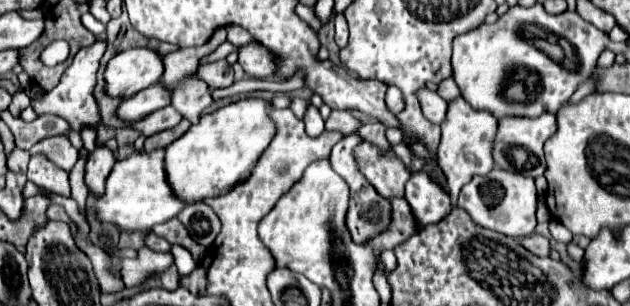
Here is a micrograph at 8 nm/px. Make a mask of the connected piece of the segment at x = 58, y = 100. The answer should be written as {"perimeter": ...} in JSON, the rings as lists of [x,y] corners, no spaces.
{"perimeter":[[[96,40],[92,46],[86,46],[86,48],[78,50],[78,54],[72,58],[72,64],[64,70],[58,86],[52,88],[50,92],[46,92],[44,98],[32,102],[34,112],[36,114],[56,114],[56,116],[68,120],[70,126],[76,132],[84,124],[98,126],[100,116],[98,116],[98,106],[96,106],[94,96],[92,96],[92,90],[96,86],[96,72],[98,72],[98,64],[100,64],[100,58],[102,58],[104,50],[106,50],[106,42],[104,40]]]}

